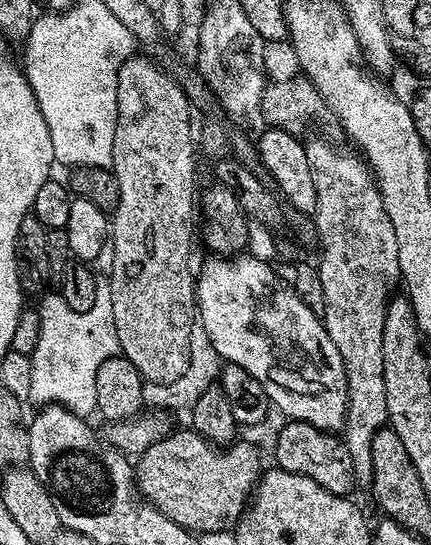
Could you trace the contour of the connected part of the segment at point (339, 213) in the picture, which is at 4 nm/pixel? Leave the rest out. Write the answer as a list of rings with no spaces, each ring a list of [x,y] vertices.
[[[321,138],[308,139],[305,142],[307,152],[307,164],[311,164],[311,180],[315,180],[315,208],[311,215],[311,221],[315,231],[316,245],[321,245],[321,259],[316,259],[315,265],[319,272],[319,280],[323,280],[323,304],[325,313],[323,321],[327,336],[331,336],[331,344],[335,344],[339,356],[343,356],[343,368],[345,369],[345,379],[347,380],[347,412],[345,413],[345,425],[343,427],[343,441],[347,452],[351,452],[351,464],[355,475],[355,482],[358,487],[368,487],[373,480],[371,472],[371,440],[375,440],[375,432],[381,430],[389,420],[387,412],[387,388],[383,385],[383,320],[385,319],[385,308],[389,304],[391,291],[389,285],[393,281],[401,278],[399,268],[399,244],[395,236],[395,228],[391,228],[391,220],[383,208],[381,193],[377,190],[377,183],[373,181],[373,175],[366,163],[362,161],[356,153],[348,154],[345,150],[340,150],[337,146],[332,146],[329,142],[324,142]]]

